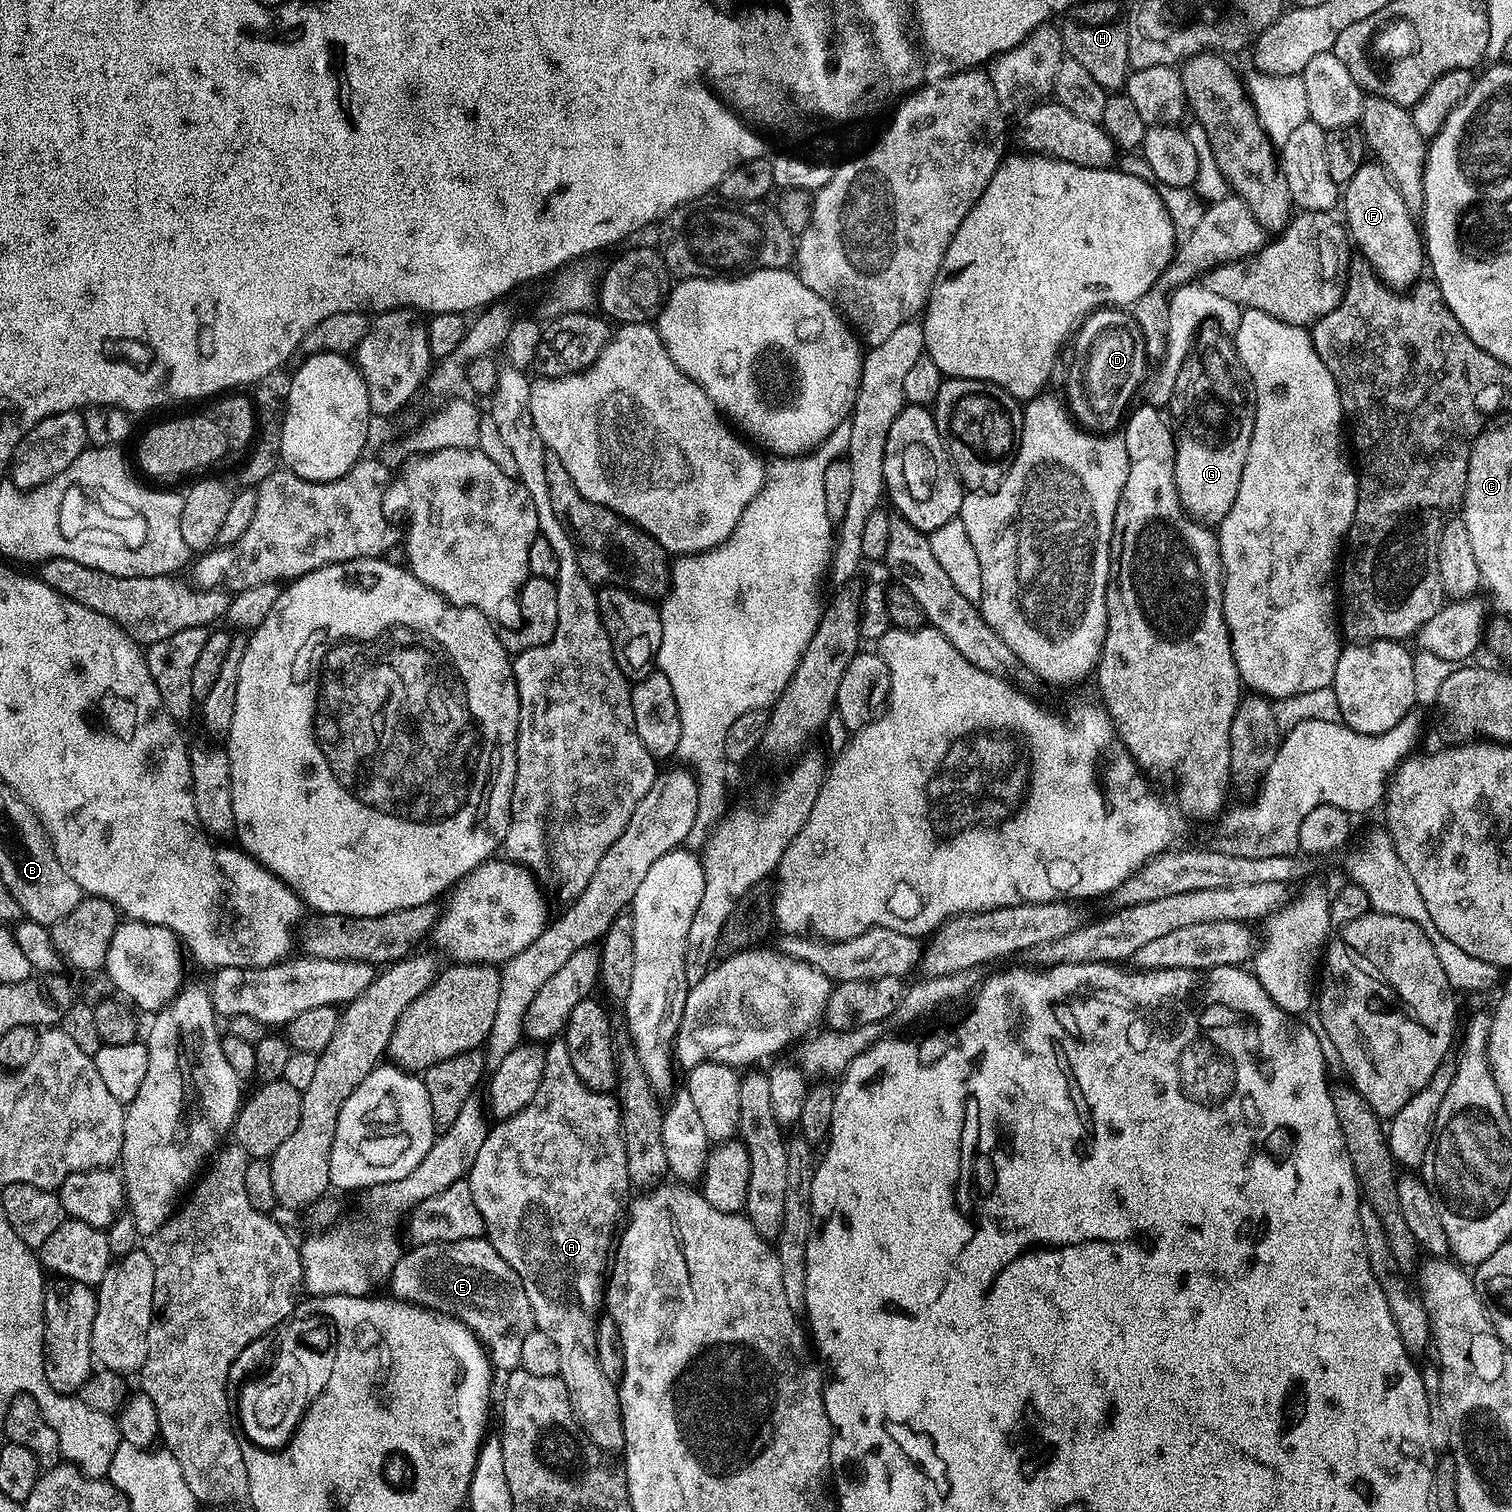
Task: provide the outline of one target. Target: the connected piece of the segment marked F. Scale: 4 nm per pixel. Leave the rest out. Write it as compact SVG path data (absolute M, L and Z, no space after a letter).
M1365 162L1350 183L1343 185L1342 208L1343 204L1346 231L1362 259L1389 288L1411 289L1421 279L1420 271L1425 271L1426 249L1417 223L1412 222L1414 214L1402 202L1381 164Z

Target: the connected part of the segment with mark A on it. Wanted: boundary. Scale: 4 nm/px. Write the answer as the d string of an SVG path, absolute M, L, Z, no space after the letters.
M556 1038L547 1045L544 1053L544 1077L534 1098L530 1098L530 1102L522 1110L518 1110L507 1120L499 1121L489 1131L466 1179L470 1194L474 1194L474 1206L478 1206L484 1219L487 1239L492 1241L494 1250L498 1250L498 1254L502 1254L505 1262L516 1271L526 1290L526 1298L530 1298L536 1328L550 1334L550 1338L554 1338L554 1344L558 1346L560 1375L568 1387L572 1411L582 1425L582 1432L597 1444L593 1444L597 1449L605 1453L612 1452L615 1448L616 1451L623 1449L624 1427L620 1425L620 1393L613 1377L600 1369L594 1349L598 1331L596 1307L599 1304L601 1307L606 1296L610 1253L614 1248L618 1225L626 1212L628 1192L630 1193L626 1146L622 1142L622 1122L617 1097L607 1092L595 1092L580 1081L570 1062L567 1039Z

